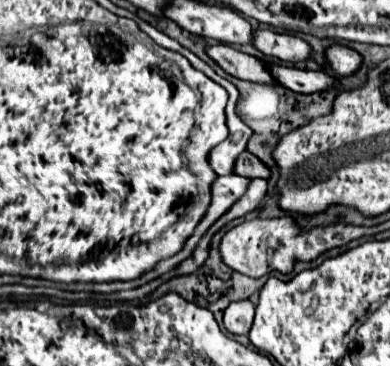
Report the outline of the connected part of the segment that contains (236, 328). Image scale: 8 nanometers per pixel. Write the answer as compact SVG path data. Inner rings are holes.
M250 301L230 303L224 311L224 327L232 335L248 335L254 319L254 305Z

